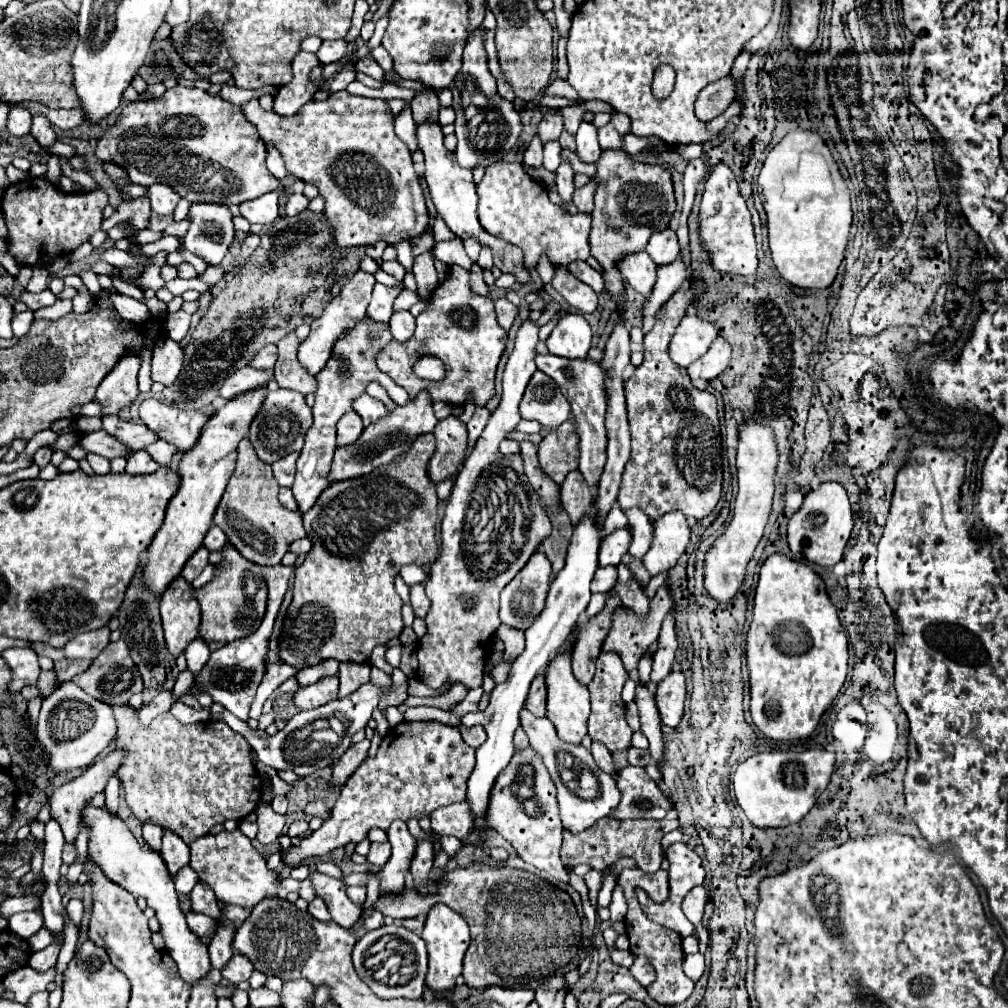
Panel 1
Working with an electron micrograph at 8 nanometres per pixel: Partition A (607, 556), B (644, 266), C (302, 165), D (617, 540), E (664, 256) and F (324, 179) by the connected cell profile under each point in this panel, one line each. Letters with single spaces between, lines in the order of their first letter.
A D
B
C F
E

